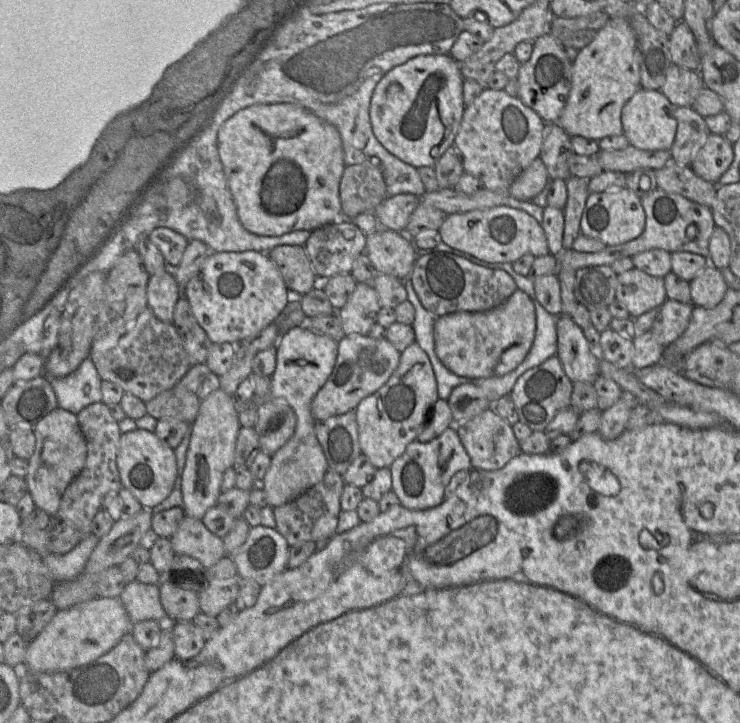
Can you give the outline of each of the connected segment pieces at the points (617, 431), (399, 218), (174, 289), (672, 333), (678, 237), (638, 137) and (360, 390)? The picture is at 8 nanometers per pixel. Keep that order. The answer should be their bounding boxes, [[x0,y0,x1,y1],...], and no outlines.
[[597,391,637,440],[374,193,421,231],[147,268,183,324],[650,299,694,347],[554,188,715,271],[622,88,677,151],[312,335,400,421]]

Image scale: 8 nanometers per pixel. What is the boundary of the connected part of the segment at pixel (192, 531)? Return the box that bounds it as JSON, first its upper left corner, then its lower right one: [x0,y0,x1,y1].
[170,516,227,569]

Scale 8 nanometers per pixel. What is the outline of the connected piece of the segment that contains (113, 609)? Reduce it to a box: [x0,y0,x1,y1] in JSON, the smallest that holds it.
[25,597,132,672]

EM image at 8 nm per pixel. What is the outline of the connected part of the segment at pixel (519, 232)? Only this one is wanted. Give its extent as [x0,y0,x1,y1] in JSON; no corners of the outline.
[438,206,550,263]

